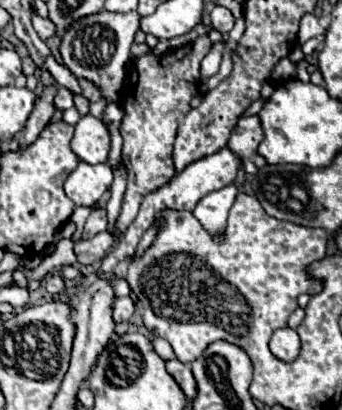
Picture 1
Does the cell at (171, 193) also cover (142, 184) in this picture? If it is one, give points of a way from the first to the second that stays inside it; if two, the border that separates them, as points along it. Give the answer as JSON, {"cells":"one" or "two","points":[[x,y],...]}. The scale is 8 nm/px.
{"cells":"two","points":[[122,234],[136,219],[142,205],[142,200],[148,194],[168,184],[177,173]]}

